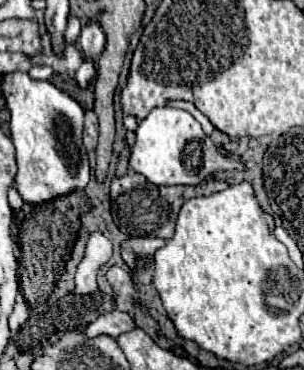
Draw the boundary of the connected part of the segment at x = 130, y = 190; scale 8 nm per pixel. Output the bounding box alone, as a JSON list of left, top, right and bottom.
[111,171,229,239]

